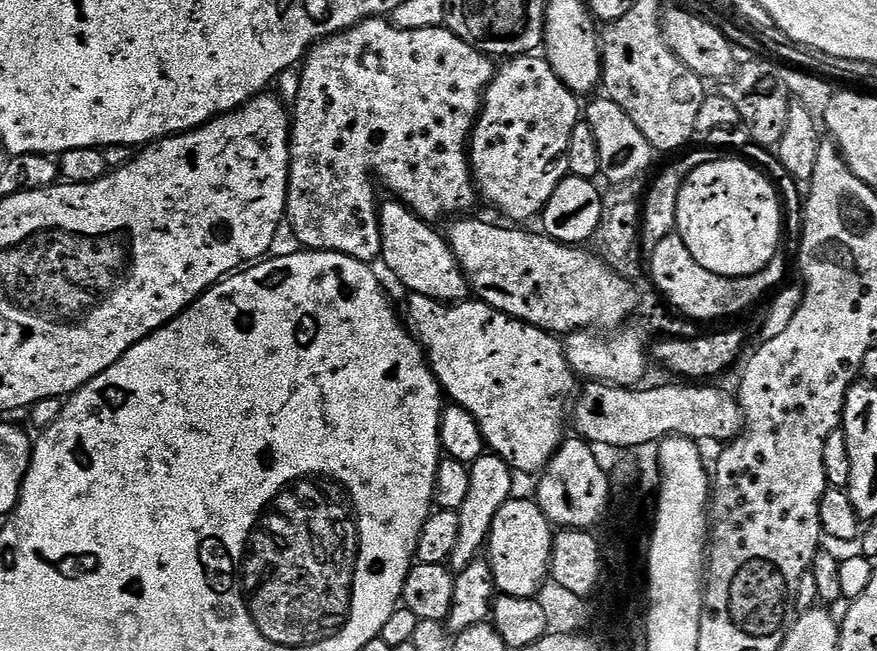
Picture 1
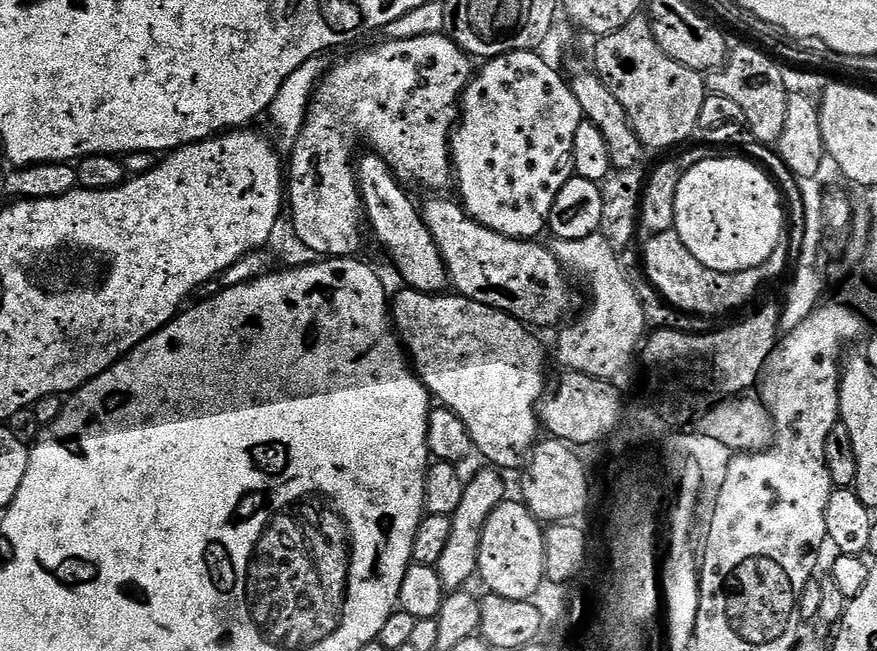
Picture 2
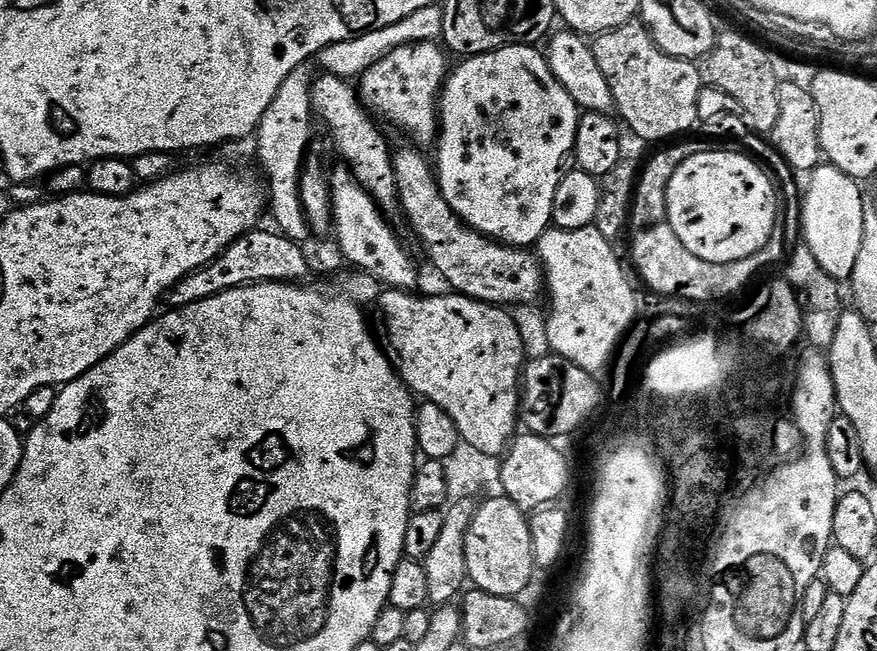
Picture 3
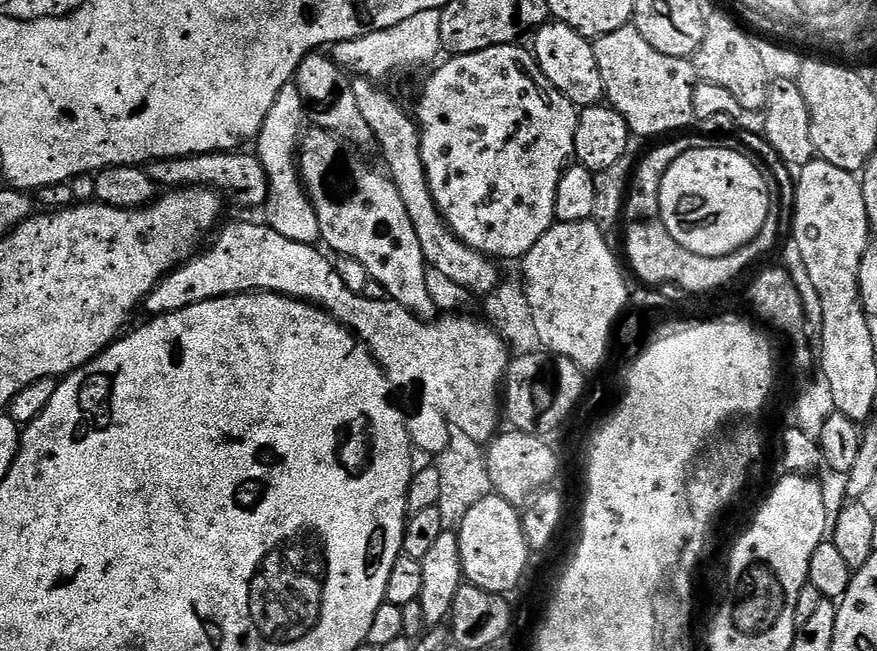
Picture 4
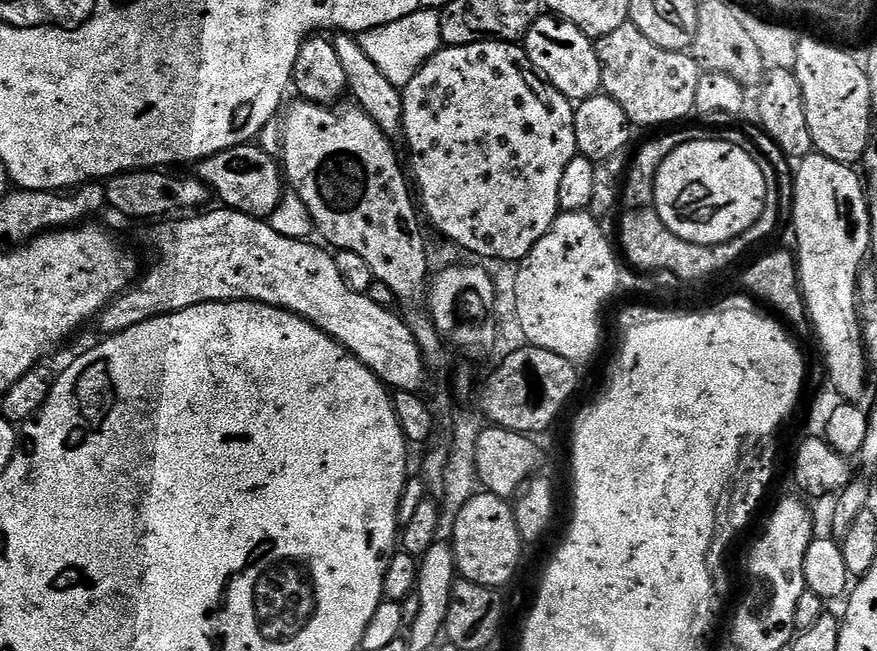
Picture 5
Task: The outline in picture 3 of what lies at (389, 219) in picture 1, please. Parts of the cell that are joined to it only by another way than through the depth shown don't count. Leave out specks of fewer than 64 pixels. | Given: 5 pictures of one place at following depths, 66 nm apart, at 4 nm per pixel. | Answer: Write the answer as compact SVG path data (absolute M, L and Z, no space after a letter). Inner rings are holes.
M329 72L317 75L312 81L312 115L328 127L336 148L345 156L347 167L352 169L356 182L365 188L380 207L381 213L397 211L398 182L392 165L393 153L388 152L388 140L380 133L377 121L364 108L357 91L347 79Z

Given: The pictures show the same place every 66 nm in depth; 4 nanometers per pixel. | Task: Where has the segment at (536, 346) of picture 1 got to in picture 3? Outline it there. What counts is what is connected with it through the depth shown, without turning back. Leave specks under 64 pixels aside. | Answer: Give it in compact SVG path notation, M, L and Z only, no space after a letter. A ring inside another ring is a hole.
M388 288L381 291L378 301L378 309L380 308L380 320L384 323L384 328L388 331L387 351L390 353L390 359L397 372L400 373L400 379L408 385L413 393L424 395L423 399L430 404L437 404L442 410L446 410L446 414L450 414L450 418L454 418L454 422L458 426L461 441L469 443L475 449L482 451L483 454L503 457L507 447L514 439L514 433L518 428L518 413L520 410L520 396L518 395L518 381L522 376L522 365L525 363L524 356L524 340L520 337L520 328L514 321L508 317L509 309L504 306L495 304L483 304L480 300L475 300L469 296L461 296L459 294L447 294L448 296L412 296L411 291L403 288Z

